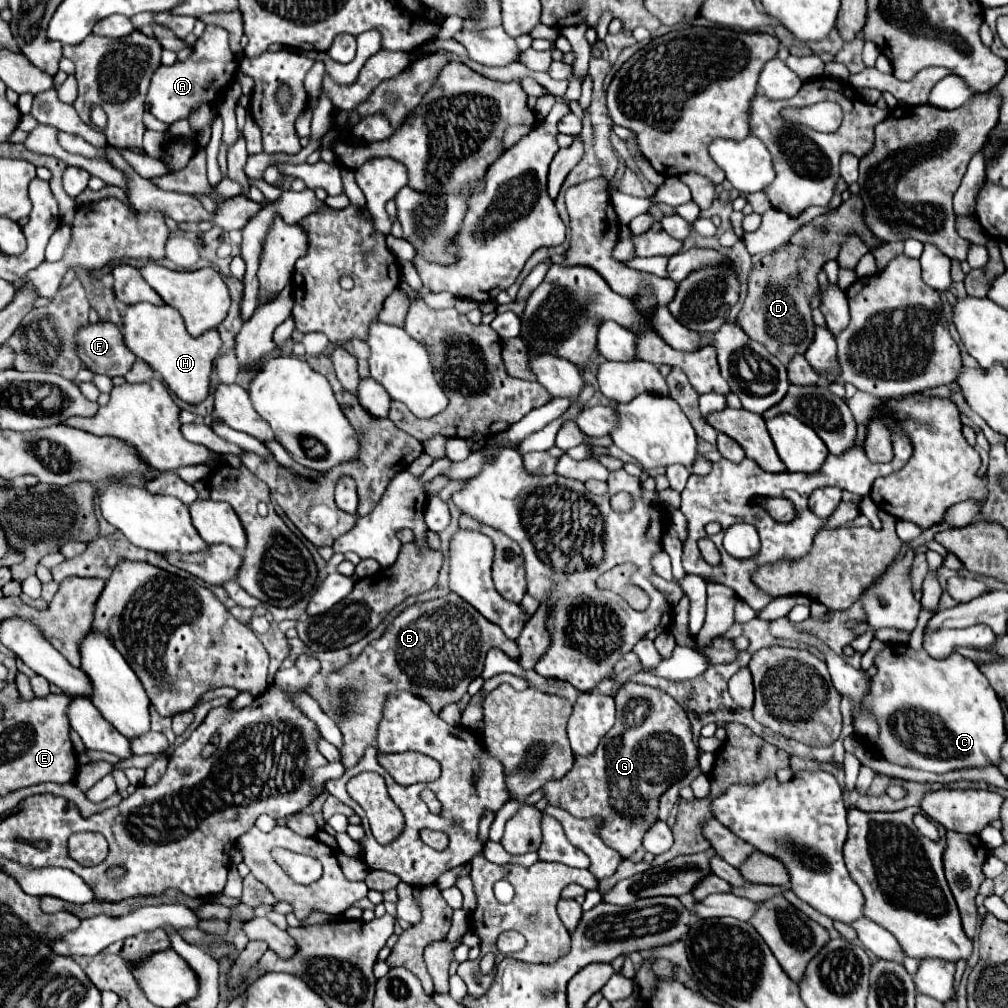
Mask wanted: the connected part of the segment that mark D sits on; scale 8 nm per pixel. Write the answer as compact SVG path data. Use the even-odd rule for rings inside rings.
M851 196L837 210L817 216L811 224L801 226L791 238L787 248L779 248L767 256L763 256L749 274L749 290L739 312L737 322L749 334L749 338L761 342L773 356L781 360L783 366L797 354L805 354L809 344L815 338L815 324L811 316L811 298L819 294L817 272L827 260L837 258L843 240L851 234L857 234L871 250L879 248L883 242L873 238L873 232L865 226L863 218L863 202L859 204L859 196ZM861 208L861 214L859 214ZM793 274L801 274L799 284L789 284L787 278Z

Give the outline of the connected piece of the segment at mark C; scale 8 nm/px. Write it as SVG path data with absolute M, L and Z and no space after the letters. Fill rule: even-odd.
M891 644L877 654L875 664L879 670L865 702L871 700L881 726L877 748L883 758L935 774L999 766L1001 746L1007 740L1003 708L999 708L995 690L973 660L961 654L935 660L925 650L917 652L907 644ZM911 738L925 742L925 752L919 752Z

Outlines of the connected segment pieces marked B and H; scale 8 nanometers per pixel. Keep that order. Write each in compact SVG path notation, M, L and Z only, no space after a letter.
M453 592L405 608L379 640L365 646L355 662L329 678L329 688L335 700L349 696L347 714L339 724L343 734L343 766L355 766L361 760L361 754L365 754L365 746L375 746L377 722L381 720L381 710L389 692L409 690L419 698L425 698L431 710L439 714L447 704L459 702L467 692L469 682L481 674L485 654L491 646L501 648L511 658L519 656L515 640L505 638L497 624L483 618Z
M147 302L127 306L123 318L123 338L125 346L141 360L145 360L163 382L187 404L199 404L209 396L213 362L221 352L221 336L217 330L209 330L207 334L193 338L185 330L185 322L181 322L181 314L171 306L153 306Z

